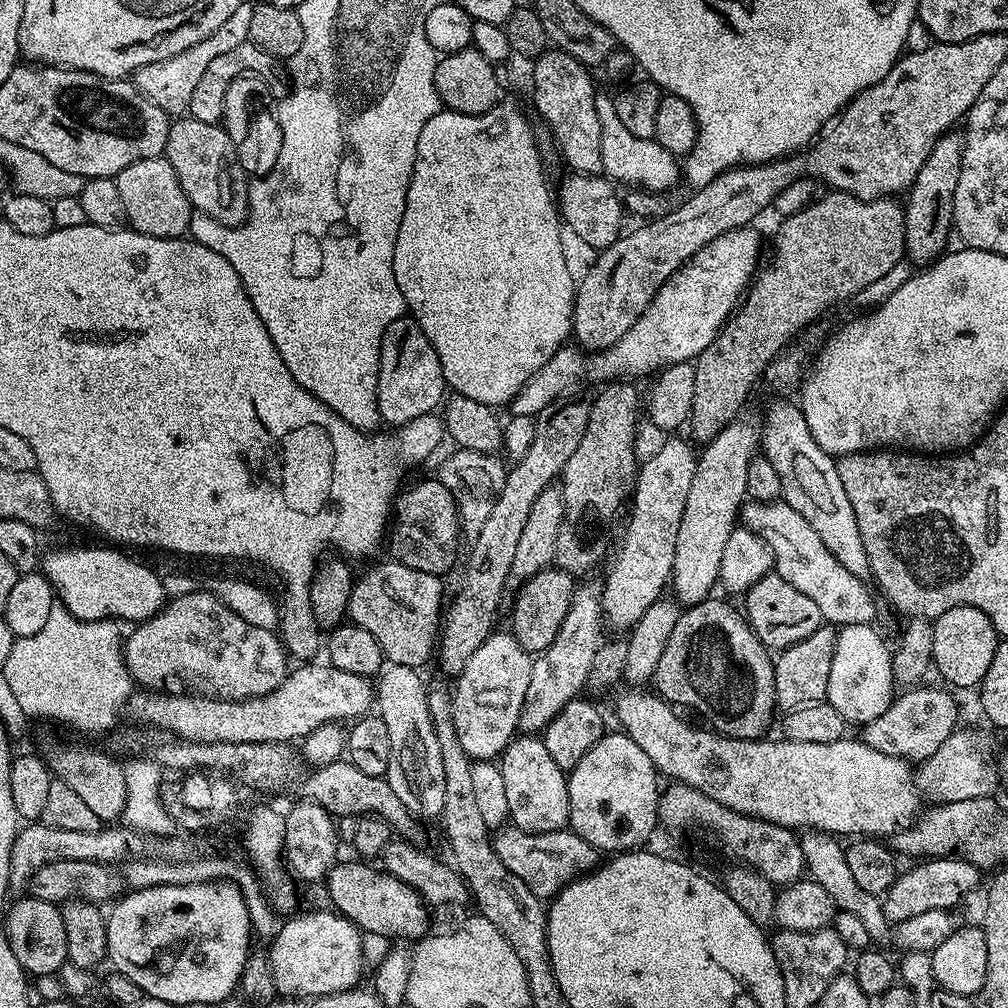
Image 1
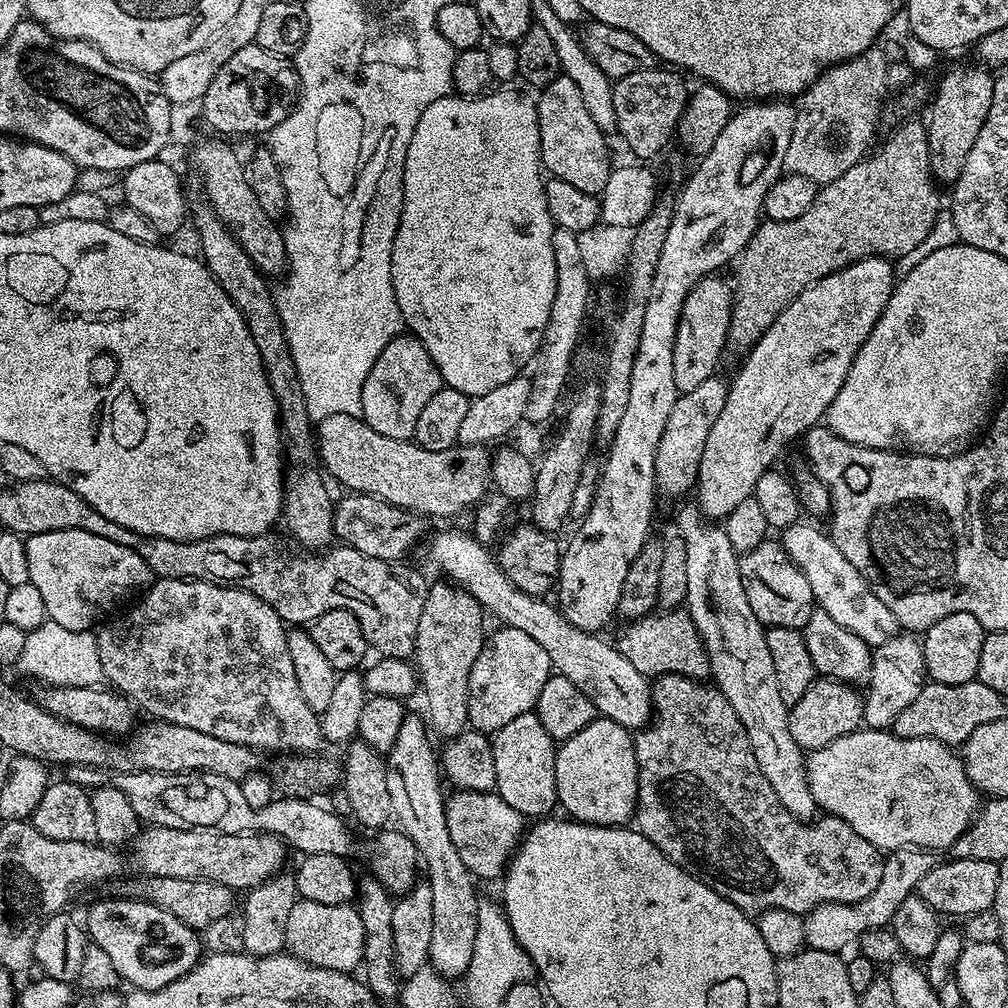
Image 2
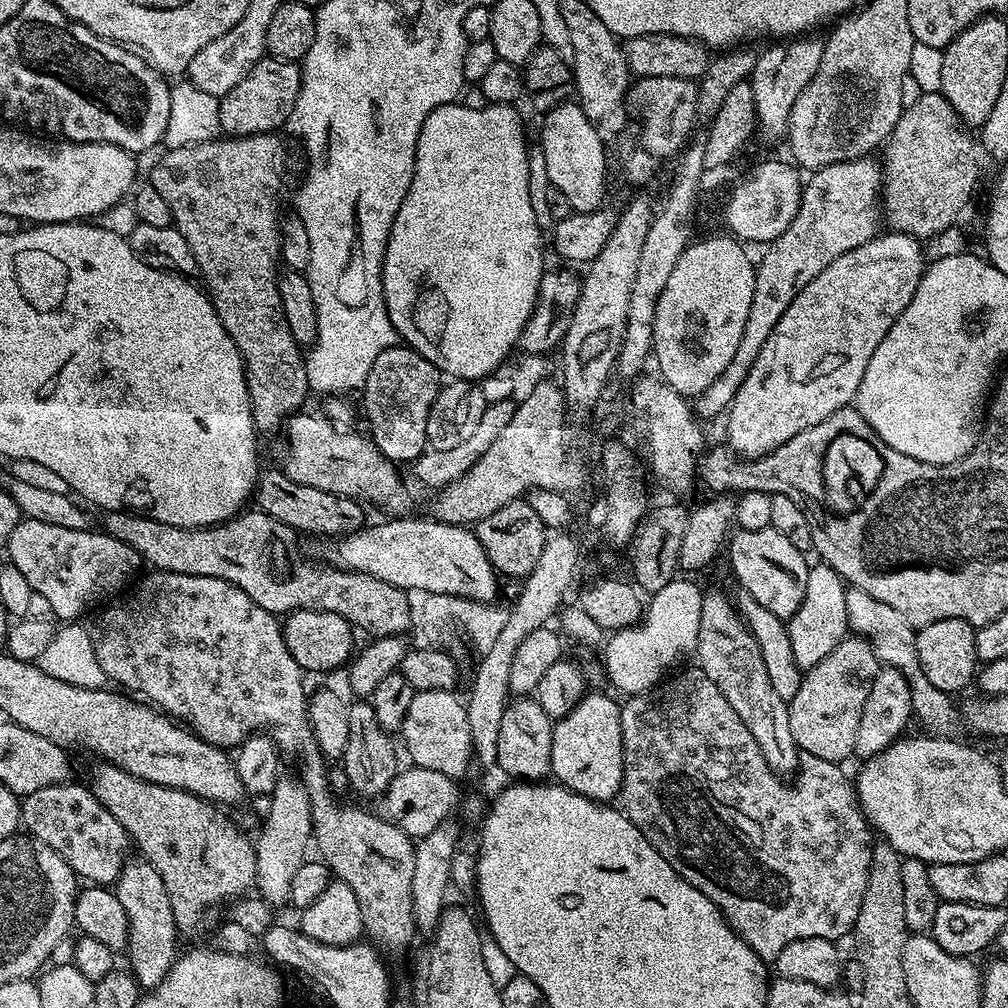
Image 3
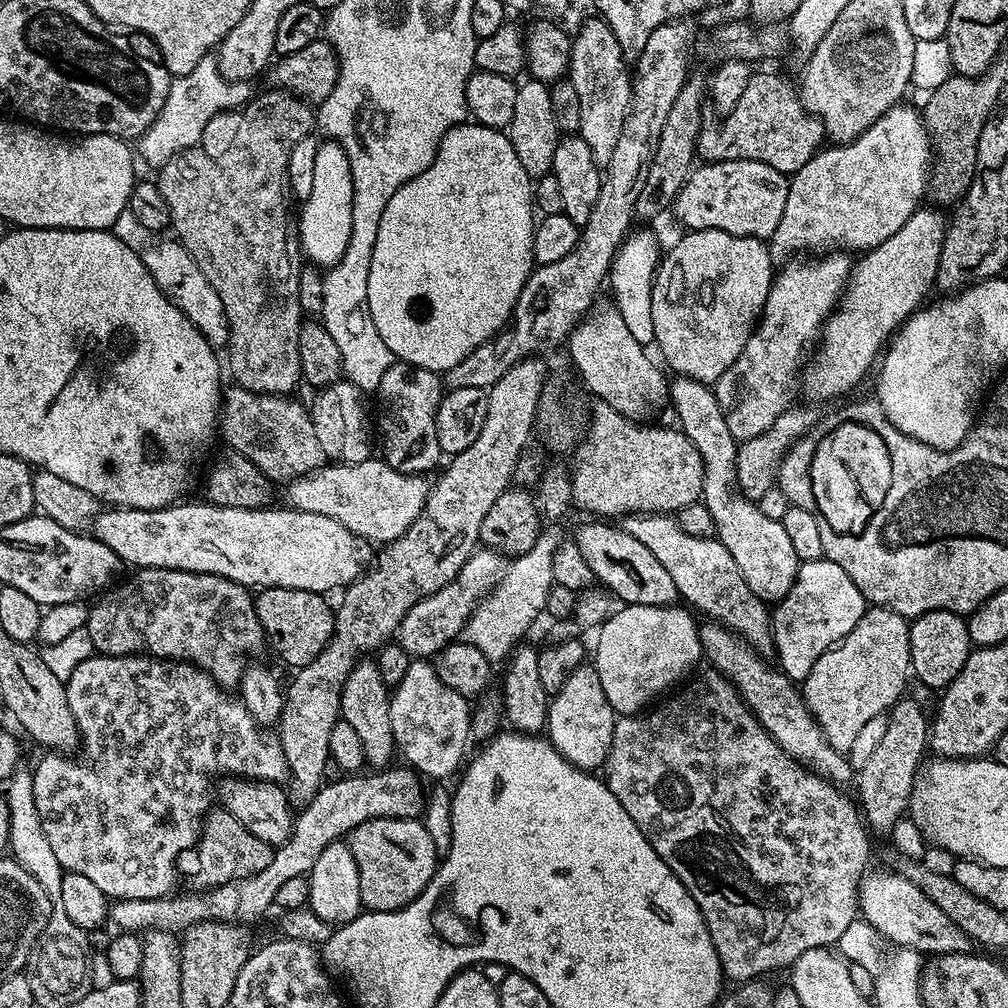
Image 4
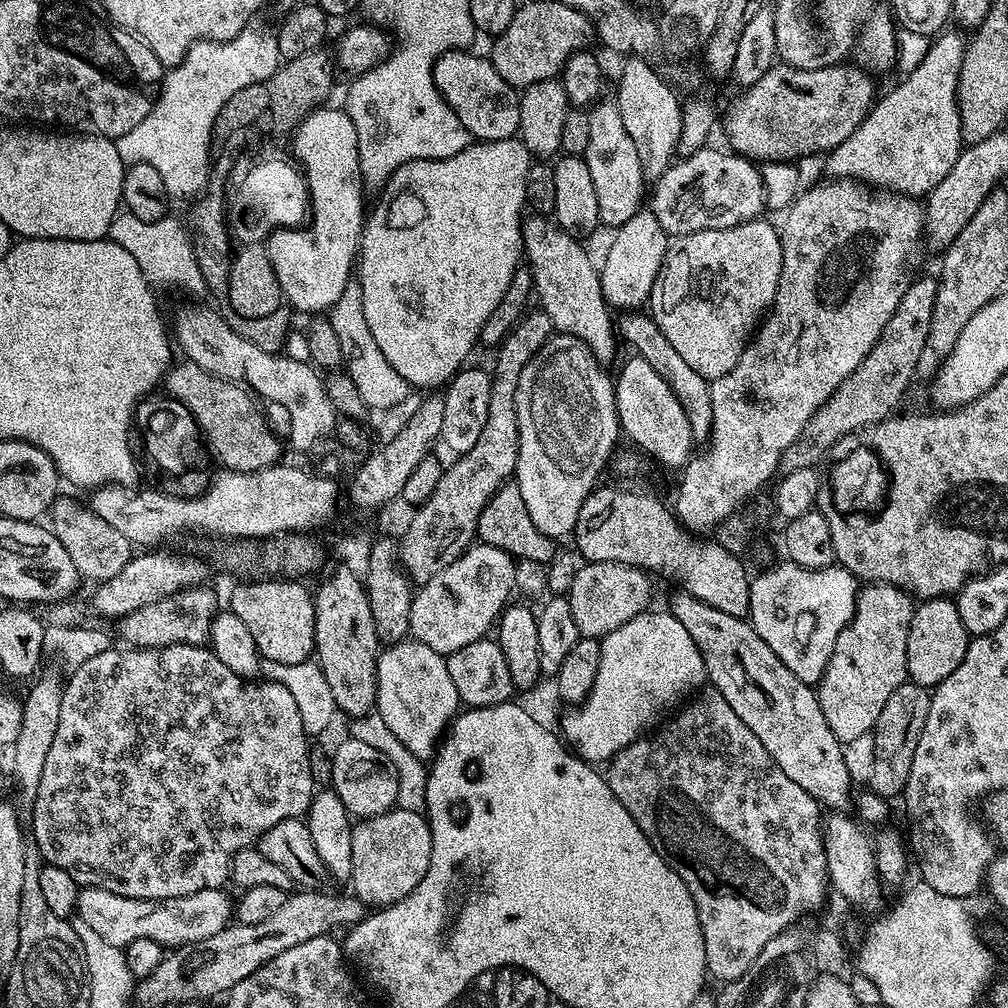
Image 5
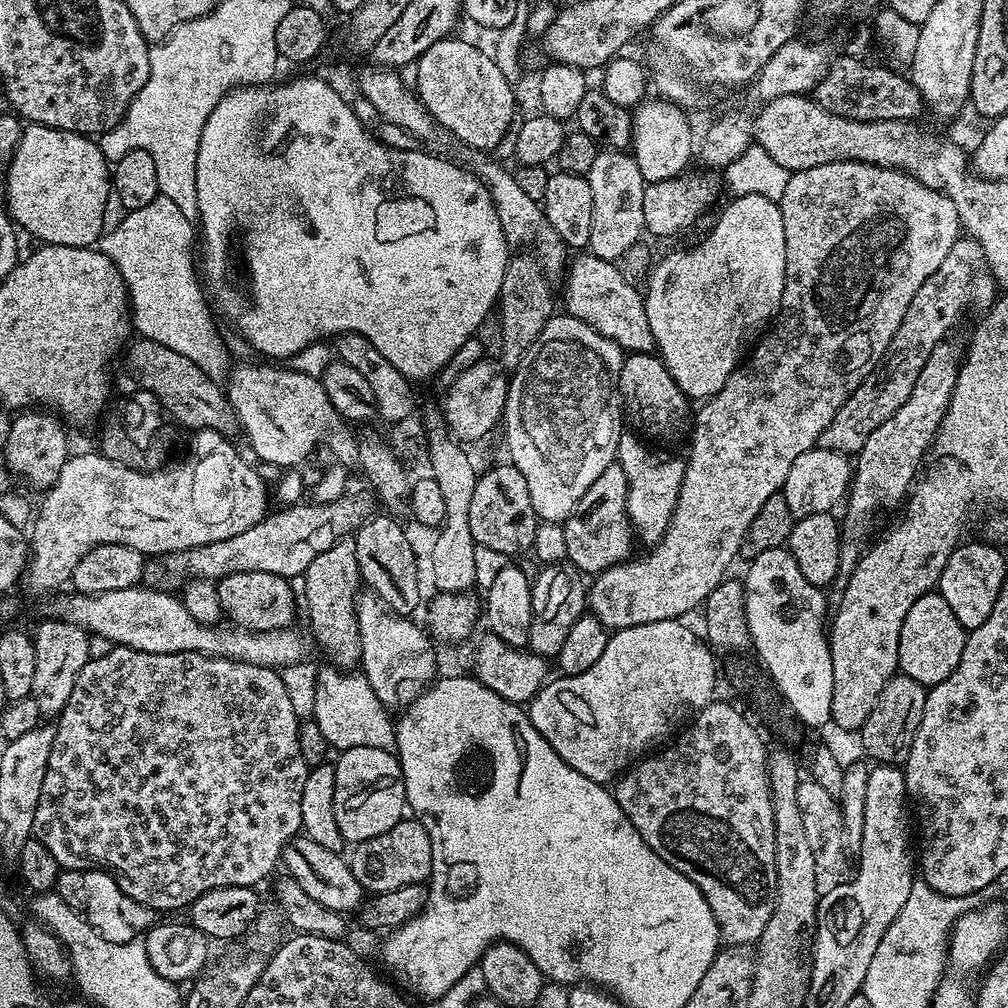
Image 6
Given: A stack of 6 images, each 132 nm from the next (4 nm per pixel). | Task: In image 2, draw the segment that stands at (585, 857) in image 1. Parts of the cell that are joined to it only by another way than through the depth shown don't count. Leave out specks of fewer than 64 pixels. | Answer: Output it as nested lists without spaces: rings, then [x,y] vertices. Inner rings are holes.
[[[453,791],[447,797],[444,809],[450,838],[453,839],[466,870],[470,870],[477,881],[499,881],[526,835],[526,817],[518,814],[514,806],[502,802],[495,791]]]

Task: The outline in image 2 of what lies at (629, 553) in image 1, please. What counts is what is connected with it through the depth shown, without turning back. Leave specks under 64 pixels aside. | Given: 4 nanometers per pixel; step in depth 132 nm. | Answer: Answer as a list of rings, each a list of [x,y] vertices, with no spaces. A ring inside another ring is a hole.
[[[717,374],[706,378],[694,390],[681,392],[674,402],[674,410],[670,410],[670,418],[666,418],[666,430],[662,430],[662,442],[658,442],[658,454],[654,458],[654,474],[656,490],[661,497],[684,496],[696,487],[698,470],[702,462],[702,450],[706,450],[706,438],[718,414],[722,414],[722,406],[726,406],[728,397],[727,379]]]

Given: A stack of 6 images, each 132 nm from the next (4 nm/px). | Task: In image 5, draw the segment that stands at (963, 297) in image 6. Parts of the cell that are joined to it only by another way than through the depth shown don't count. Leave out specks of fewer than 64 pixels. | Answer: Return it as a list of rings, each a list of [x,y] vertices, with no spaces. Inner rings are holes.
[[[924,276],[921,280],[913,279],[898,302],[898,310],[886,322],[878,342],[862,358],[858,370],[834,390],[834,394],[810,418],[800,437],[793,442],[786,453],[786,464],[789,469],[801,467],[802,462],[808,466],[819,465],[824,455],[835,449],[843,436],[850,436],[865,428],[886,420],[897,411],[900,399],[908,388],[908,383],[916,376],[918,354],[926,346],[926,334],[930,334],[930,318],[934,310],[936,297],[936,280]]]

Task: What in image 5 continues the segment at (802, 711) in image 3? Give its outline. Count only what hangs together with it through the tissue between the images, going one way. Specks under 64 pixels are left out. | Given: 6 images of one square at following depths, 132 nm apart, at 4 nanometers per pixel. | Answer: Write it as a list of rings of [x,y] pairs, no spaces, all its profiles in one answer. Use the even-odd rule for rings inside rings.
[[[865,583],[857,591],[854,614],[842,634],[838,634],[838,642],[834,642],[834,654],[830,654],[830,662],[818,685],[822,714],[826,714],[826,726],[830,726],[830,730],[834,730],[834,734],[842,742],[871,732],[878,722],[878,714],[882,714],[882,706],[886,706],[890,699],[890,694],[894,694],[894,690],[898,690],[898,686],[908,680],[906,638],[910,634],[913,607],[913,597],[904,589],[895,588],[893,584]]]

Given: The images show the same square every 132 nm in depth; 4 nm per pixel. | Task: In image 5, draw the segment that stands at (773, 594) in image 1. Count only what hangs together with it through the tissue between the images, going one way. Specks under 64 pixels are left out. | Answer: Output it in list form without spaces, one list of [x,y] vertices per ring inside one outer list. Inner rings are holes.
[[[625,311],[618,320],[618,336],[621,341],[632,344],[631,351],[635,355],[641,356],[650,362],[655,373],[660,374],[670,386],[674,395],[681,402],[682,408],[686,412],[687,421],[690,422],[693,441],[707,441],[710,430],[712,429],[712,407],[710,406],[710,390],[712,385],[698,370],[694,370],[686,361],[678,355],[678,350],[670,346],[666,334],[654,323],[651,315],[643,311]],[[644,314],[644,316],[643,316]],[[621,318],[621,320],[620,320]]]

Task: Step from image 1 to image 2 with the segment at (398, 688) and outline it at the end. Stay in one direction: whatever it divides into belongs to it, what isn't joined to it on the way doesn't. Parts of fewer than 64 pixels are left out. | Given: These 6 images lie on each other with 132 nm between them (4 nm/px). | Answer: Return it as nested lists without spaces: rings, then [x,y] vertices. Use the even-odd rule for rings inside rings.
[[[412,714],[405,715],[402,730],[398,730],[398,742],[386,756],[392,811],[395,819],[400,819],[399,827],[404,835],[414,842],[423,871],[424,868],[428,871],[426,882],[434,894],[434,930],[428,955],[431,967],[445,978],[460,978],[468,971],[474,958],[474,940],[478,938],[478,906],[482,900],[476,897],[477,881],[472,872],[466,870],[450,838],[444,809],[446,792],[440,789],[442,764],[437,749],[436,752],[432,749],[433,737],[429,725],[421,717],[420,720]]]

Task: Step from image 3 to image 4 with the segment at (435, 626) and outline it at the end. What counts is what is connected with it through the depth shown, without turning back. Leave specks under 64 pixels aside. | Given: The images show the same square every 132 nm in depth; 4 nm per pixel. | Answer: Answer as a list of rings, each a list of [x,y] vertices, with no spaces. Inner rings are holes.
[[[549,525],[545,527],[535,542],[534,546],[524,554],[515,557],[504,569],[503,575],[498,583],[493,587],[491,592],[484,599],[482,599],[477,607],[475,607],[470,618],[467,620],[462,633],[460,635],[461,641],[468,645],[474,646],[475,649],[481,650],[485,654],[488,661],[493,664],[499,664],[512,654],[518,641],[535,622],[536,618],[546,609],[547,598],[549,592],[555,585],[553,578],[553,556],[560,546],[563,539],[562,532],[556,528],[557,525]]]

